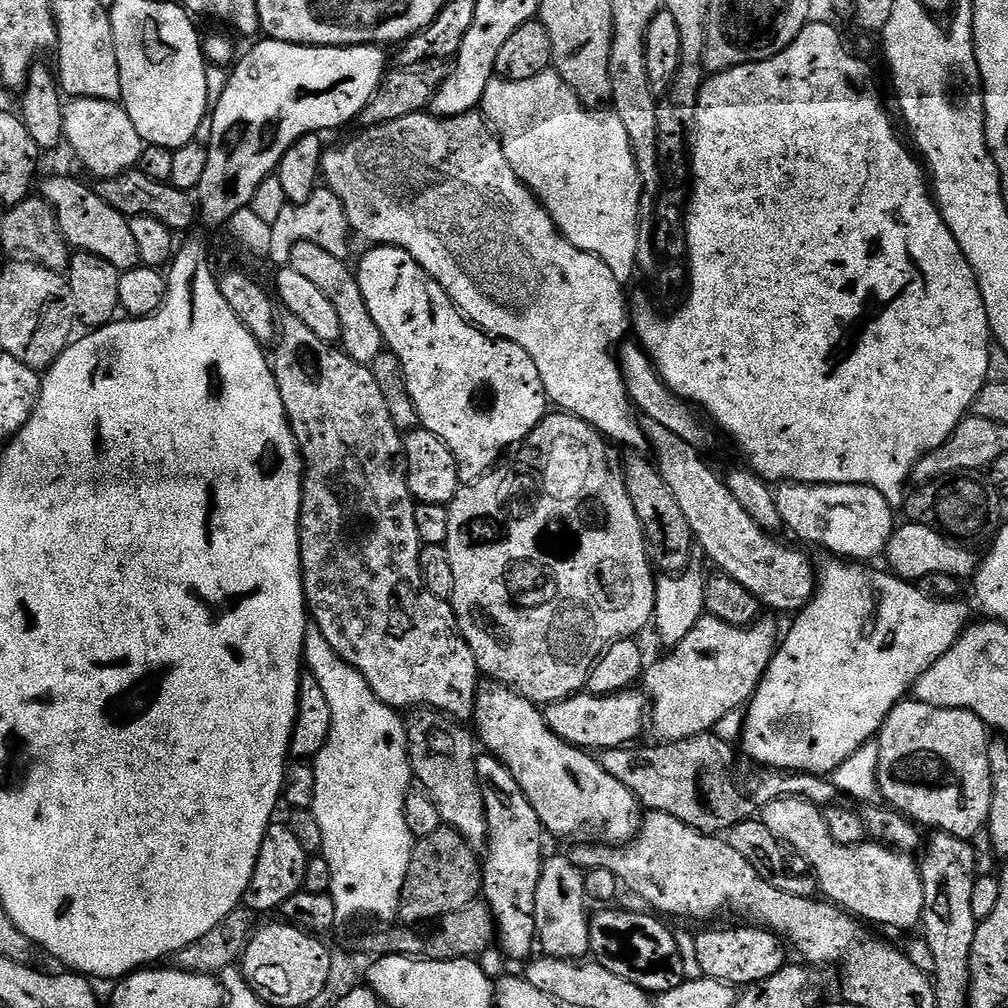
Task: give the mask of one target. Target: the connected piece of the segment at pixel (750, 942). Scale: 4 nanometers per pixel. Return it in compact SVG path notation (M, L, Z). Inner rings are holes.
M760 926L750 927L752 928L724 928L721 932L704 932L697 938L696 964L704 971L701 973L707 979L722 980L733 986L747 986L765 980L785 967L785 945L771 931Z

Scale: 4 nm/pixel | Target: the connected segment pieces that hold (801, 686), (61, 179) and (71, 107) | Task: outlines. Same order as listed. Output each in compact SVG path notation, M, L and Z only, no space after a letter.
M824 558L828 560L819 561L818 571L816 573L816 592L812 596L812 601L802 609L802 611L795 613L794 619L796 620L792 624L792 629L788 632L788 637L783 637L782 643L776 649L776 656L770 662L770 666L766 670L764 679L761 680L760 685L756 687L756 693L752 696L750 703L746 708L746 715L744 718L744 735L742 737L742 745L744 744L744 752L753 760L753 765L763 766L764 768L778 768L781 770L787 770L790 772L813 772L816 776L827 777L829 774L832 774L836 768L840 767L841 764L846 761L850 755L855 753L868 741L871 741L873 737L877 735L880 731L880 727L884 725L884 720L890 714L890 710L894 710L894 706L900 703L901 700L905 699L913 691L916 679L921 676L926 670L930 670L930 666L934 662L938 662L938 658L942 658L944 655L949 652L949 650L956 645L956 639L960 636L961 632L964 631L966 625L969 623L970 617L968 617L968 608L964 604L960 604L959 599L955 600L931 600L926 598L926 594L920 592L919 587L915 583L909 582L907 580L900 579L899 576L893 574L891 571L883 570L884 572L879 572L878 569L872 568L876 566L869 566L864 562L849 562L844 558Z
M52 176L44 184L42 198L52 208L64 239L73 249L106 258L115 268L127 270L140 264L138 242L130 234L129 217L114 210L95 191L72 176Z
M74 98L63 109L65 141L72 146L85 168L96 176L95 179L112 179L139 165L146 145L123 105L104 99Z

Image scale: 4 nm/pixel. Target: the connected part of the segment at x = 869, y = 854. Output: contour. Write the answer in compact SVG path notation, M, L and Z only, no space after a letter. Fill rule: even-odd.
M797 796L770 802L762 810L762 819L774 836L803 858L810 872L812 868L825 892L823 895L837 907L869 925L912 928L921 923L924 883L920 877L920 865L915 859L912 861L909 853L885 848L875 842L854 846L834 842L834 834L830 834L830 828L826 826L823 811Z

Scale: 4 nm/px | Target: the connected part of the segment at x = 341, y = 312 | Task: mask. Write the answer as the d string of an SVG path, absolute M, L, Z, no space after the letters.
M298 242L292 248L292 253L288 259L288 264L298 274L302 274L318 286L334 302L334 310L338 310L338 322L342 322L342 334L340 335L339 347L343 348L354 362L371 365L378 354L385 351L384 335L382 330L378 330L378 322L370 318L366 310L366 298L362 298L360 284L356 281L355 271L345 261L338 259L334 254L329 254L327 250L322 250L322 246L314 246L314 242Z

